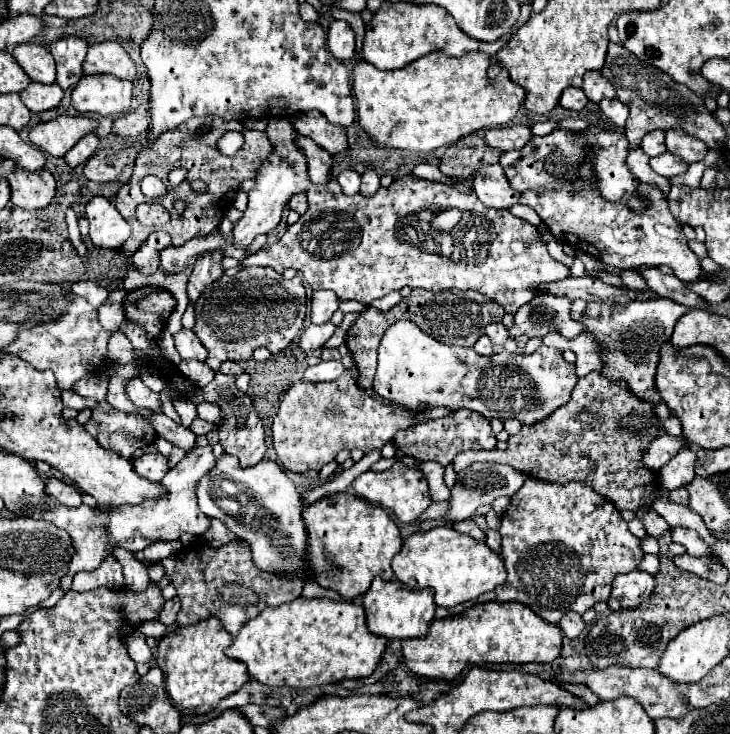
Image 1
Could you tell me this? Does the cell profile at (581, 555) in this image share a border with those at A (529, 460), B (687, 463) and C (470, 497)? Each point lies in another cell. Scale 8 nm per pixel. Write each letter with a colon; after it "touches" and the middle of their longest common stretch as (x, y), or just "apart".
A: touches (582, 481)
B: apart
C: touches (520, 486)

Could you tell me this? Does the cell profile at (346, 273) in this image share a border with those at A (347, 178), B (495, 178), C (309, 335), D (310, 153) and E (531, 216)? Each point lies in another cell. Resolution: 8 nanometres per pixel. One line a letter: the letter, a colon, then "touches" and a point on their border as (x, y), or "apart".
A: touches (343, 192)
B: touches (482, 202)
C: apart
D: touches (320, 184)
E: touches (523, 219)

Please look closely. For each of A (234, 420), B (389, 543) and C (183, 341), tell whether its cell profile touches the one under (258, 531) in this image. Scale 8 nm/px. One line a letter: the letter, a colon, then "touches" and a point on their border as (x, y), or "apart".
A: touches (239, 461)
B: touches (307, 544)
C: apart

